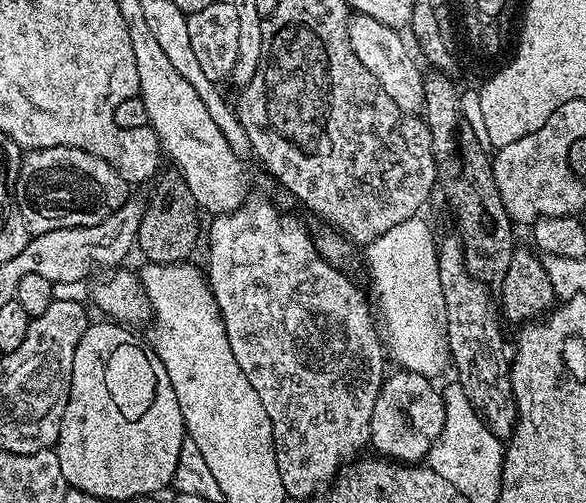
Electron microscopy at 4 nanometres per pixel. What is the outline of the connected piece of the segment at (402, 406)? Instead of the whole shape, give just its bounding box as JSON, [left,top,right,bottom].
[371,368,445,464]

